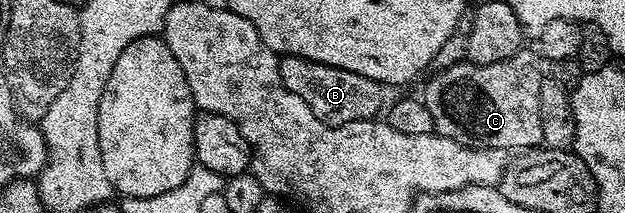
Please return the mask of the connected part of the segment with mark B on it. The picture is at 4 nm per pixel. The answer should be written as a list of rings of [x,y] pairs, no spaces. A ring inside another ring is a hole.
[[[279,57],[281,83],[297,95],[327,125],[344,125],[358,121],[370,121],[384,112],[384,86],[373,79],[365,79],[365,75],[357,75],[357,71],[345,71],[341,67],[329,67],[325,63],[317,63],[300,57]]]

